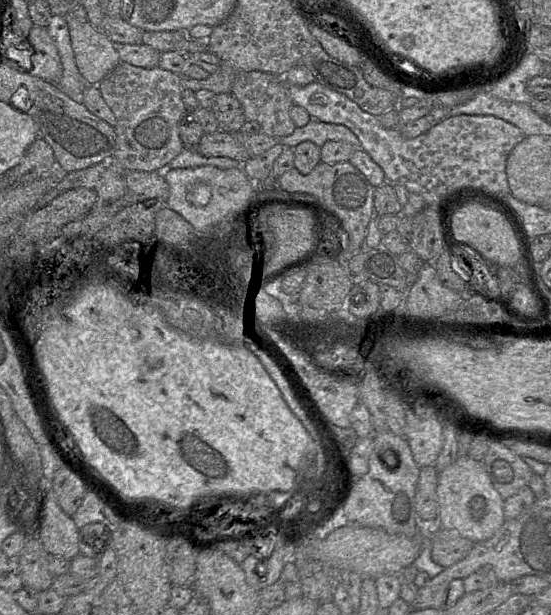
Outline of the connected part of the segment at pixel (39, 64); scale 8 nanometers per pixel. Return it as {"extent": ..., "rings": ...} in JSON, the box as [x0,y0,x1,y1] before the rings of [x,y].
{"extent":[20,25,62,85],"rings":[[[33,25],[27,40],[33,49],[31,68],[29,71],[23,69],[20,72],[28,73],[58,85],[62,76],[62,64],[57,47],[50,37],[47,28]]]}

